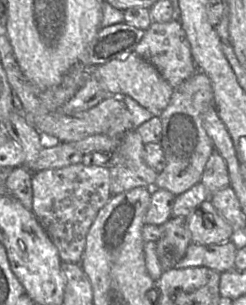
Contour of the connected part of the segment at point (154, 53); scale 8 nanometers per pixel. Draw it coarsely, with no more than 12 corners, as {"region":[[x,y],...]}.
{"region":[[179,19],[152,23],[134,52],[172,87],[198,70]]}

